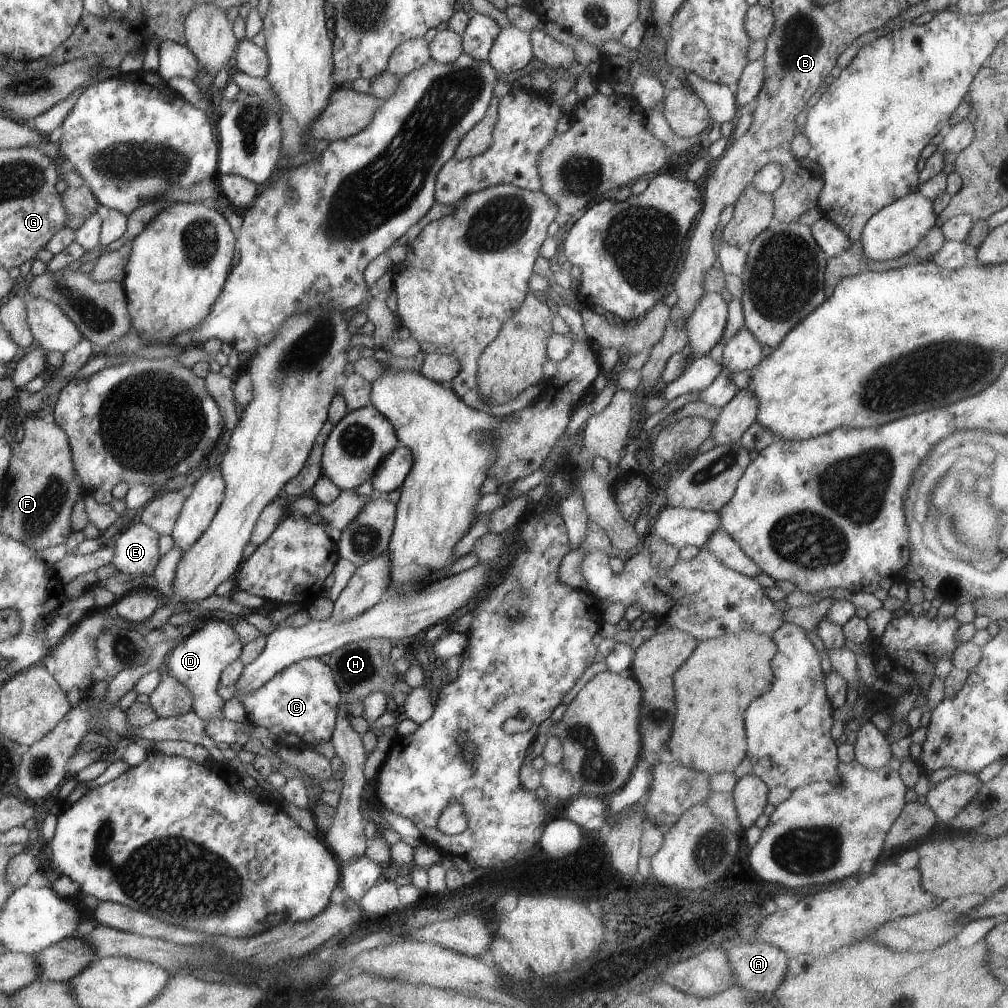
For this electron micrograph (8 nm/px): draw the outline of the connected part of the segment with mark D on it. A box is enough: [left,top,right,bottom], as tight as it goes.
[164,618,244,721]

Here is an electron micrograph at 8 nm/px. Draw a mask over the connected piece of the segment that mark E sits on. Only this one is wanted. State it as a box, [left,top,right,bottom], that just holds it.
[110,521,161,576]

